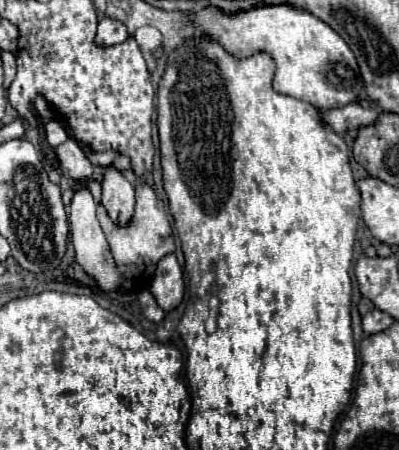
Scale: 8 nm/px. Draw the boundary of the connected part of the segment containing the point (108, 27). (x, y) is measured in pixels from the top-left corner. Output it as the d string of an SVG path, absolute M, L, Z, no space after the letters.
M109 18L99 20L97 36L95 36L97 46L115 46L125 42L127 38L129 38L127 28L123 24L117 24L117 20L109 20Z

